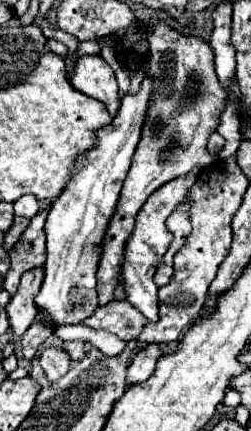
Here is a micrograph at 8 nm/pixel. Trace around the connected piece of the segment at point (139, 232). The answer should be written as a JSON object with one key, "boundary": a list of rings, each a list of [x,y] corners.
{"boundary":[[[193,169],[191,173],[187,173],[187,177],[177,177],[175,181],[169,181],[167,185],[157,189],[147,199],[145,207],[141,207],[141,211],[135,219],[135,231],[127,241],[125,259],[123,259],[123,265],[121,265],[125,299],[135,309],[139,309],[149,321],[157,321],[157,285],[153,281],[153,275],[155,275],[155,269],[157,269],[163,253],[167,251],[167,247],[171,243],[171,233],[165,227],[165,219],[175,211],[175,207],[183,201],[183,197],[187,195],[187,191],[191,189],[191,185],[197,179],[199,179],[199,169]]]}

